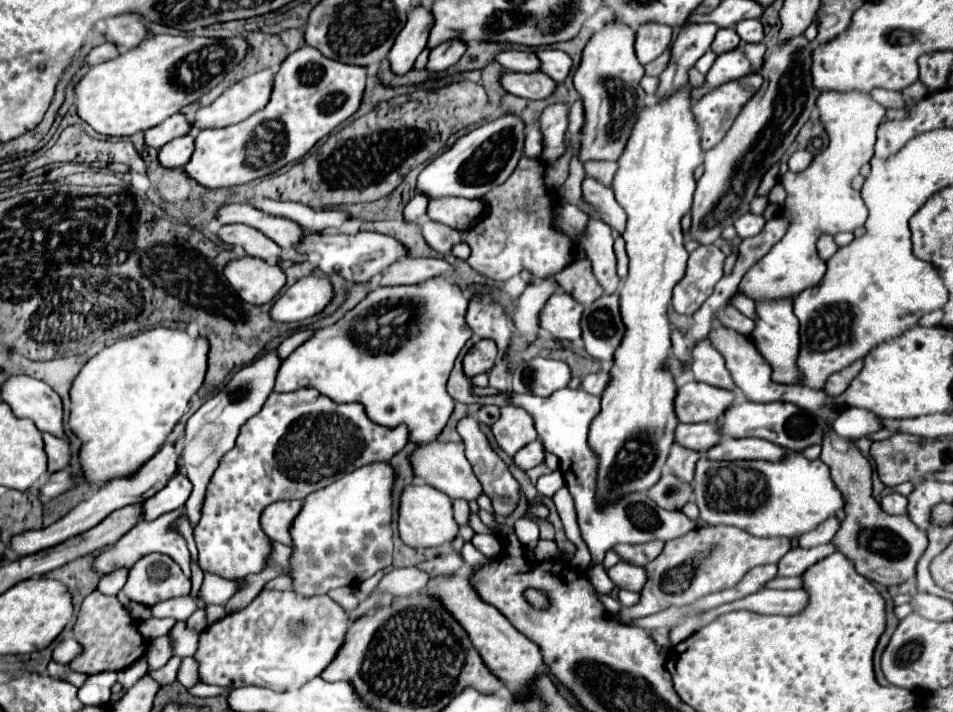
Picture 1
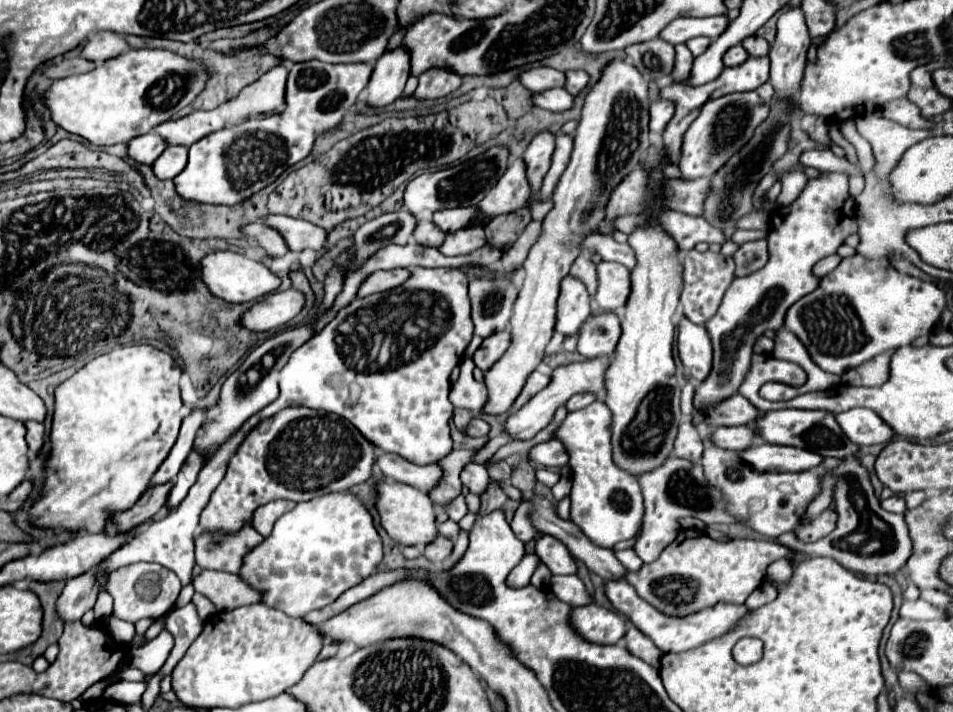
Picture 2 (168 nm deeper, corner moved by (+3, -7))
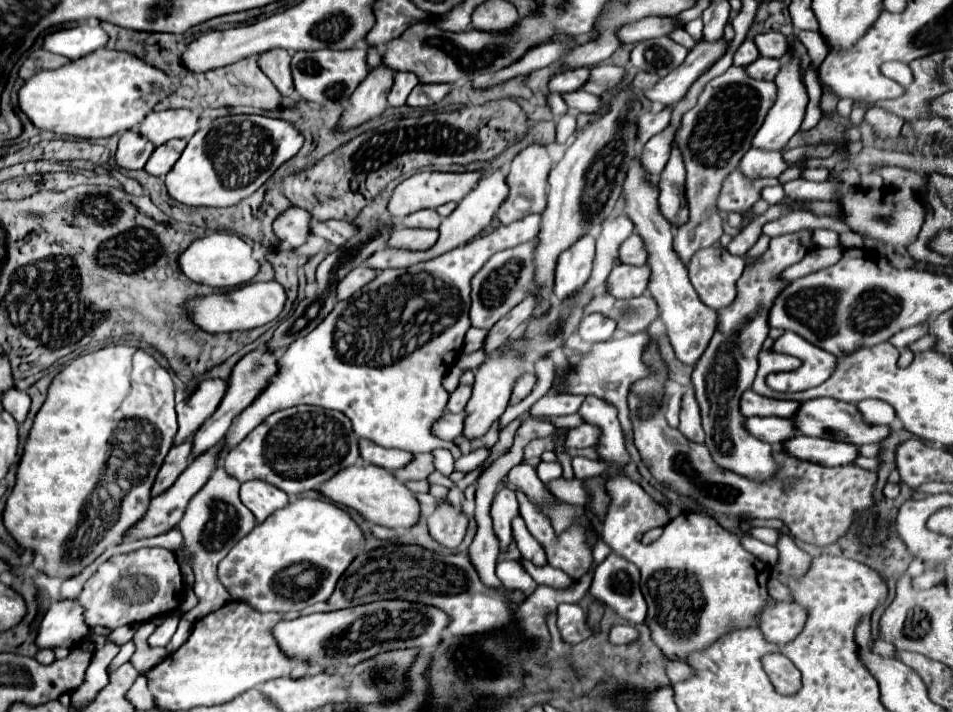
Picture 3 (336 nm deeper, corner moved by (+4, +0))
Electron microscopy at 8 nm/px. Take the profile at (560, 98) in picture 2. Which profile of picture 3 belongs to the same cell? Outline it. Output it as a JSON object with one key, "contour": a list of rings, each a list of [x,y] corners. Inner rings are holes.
{"contour":[[[577,90],[577,92],[569,92],[569,94],[563,94],[567,106],[571,110],[577,110],[577,112],[585,112],[585,114],[597,114],[603,110],[603,102],[599,96],[595,94],[589,94],[585,90]]]}

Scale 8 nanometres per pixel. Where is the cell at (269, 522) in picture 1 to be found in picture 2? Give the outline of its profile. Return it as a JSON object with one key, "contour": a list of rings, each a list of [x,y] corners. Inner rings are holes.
{"contour":[[[278,499],[278,501],[270,501],[266,505],[262,505],[260,509],[254,511],[254,517],[252,517],[252,527],[262,535],[262,537],[268,537],[268,533],[272,531],[274,523],[288,511],[292,511],[296,507],[294,501],[284,501],[284,499]]]}

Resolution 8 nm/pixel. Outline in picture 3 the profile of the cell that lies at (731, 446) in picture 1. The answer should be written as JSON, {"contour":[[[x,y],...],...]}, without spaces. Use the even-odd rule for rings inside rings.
{"contour":[[[803,434],[793,436],[783,448],[799,460],[809,460],[821,466],[847,466],[859,456],[859,446],[849,442],[833,442],[827,438],[809,438]]]}

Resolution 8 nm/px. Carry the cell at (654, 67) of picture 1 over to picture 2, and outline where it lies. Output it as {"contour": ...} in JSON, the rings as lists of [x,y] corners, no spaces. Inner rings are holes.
{"contour":[[[676,45],[676,59],[674,59],[674,69],[670,73],[672,81],[684,81],[688,79],[690,71],[692,71],[692,53],[688,51],[686,45]]]}

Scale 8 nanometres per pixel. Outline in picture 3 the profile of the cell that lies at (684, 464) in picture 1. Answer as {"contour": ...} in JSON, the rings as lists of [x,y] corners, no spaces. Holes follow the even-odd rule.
{"contour":[[[689,384],[685,388],[683,394],[683,402],[681,402],[681,424],[679,430],[691,440],[691,442],[703,442],[705,440],[705,432],[701,428],[701,416],[699,416],[699,406],[697,406],[697,398],[693,394],[693,386]]]}

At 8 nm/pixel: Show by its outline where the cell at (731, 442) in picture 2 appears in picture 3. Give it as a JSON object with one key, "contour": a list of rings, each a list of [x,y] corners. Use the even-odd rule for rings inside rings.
{"contour":[[[777,416],[747,418],[745,426],[755,438],[765,440],[769,444],[783,444],[795,436],[793,418],[777,418]]]}

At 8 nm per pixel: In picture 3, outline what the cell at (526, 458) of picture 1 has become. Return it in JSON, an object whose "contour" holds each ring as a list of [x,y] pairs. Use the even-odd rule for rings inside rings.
{"contour":[[[581,424],[577,428],[571,428],[565,440],[567,448],[587,448],[587,446],[595,446],[599,442],[601,432],[597,430],[597,426],[591,424]]]}

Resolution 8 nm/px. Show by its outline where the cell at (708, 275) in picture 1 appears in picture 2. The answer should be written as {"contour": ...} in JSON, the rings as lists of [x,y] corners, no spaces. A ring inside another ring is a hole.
{"contour":[[[696,249],[684,255],[684,291],[680,297],[680,309],[686,319],[696,325],[704,325],[718,309],[726,289],[734,279],[734,261],[732,257],[724,257],[722,253],[698,253]]]}

